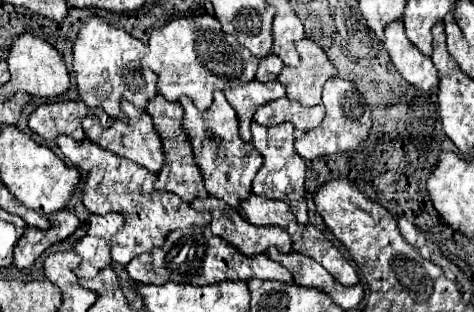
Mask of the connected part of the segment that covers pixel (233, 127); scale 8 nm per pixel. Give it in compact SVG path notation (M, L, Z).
M220 90L214 92L214 102L208 110L198 110L188 96L182 96L178 102L184 108L182 128L190 138L194 162L204 176L206 192L224 200L232 208L240 208L240 200L246 200L252 192L252 180L260 170L262 156L254 150L250 142L244 142L240 138L236 112Z

